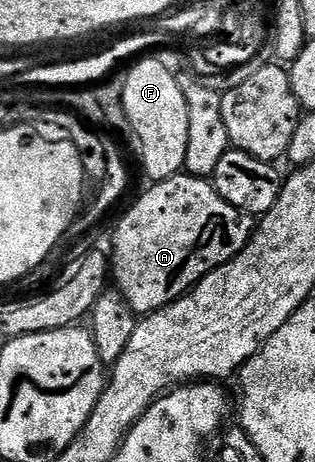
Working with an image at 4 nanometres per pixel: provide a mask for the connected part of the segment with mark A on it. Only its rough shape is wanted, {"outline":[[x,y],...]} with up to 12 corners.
{"outline":[[182,172],[118,220],[112,285],[162,310],[243,252],[254,215]]}

